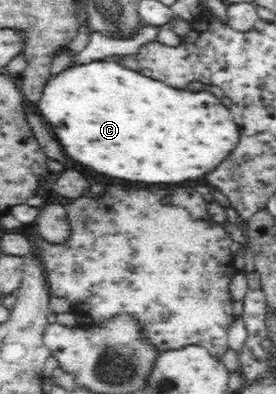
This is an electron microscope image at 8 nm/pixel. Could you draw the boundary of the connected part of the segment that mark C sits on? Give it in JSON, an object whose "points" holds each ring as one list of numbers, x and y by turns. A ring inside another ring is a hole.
{"points":[[111,59,67,67,52,77,34,106,64,153,78,165,106,177,140,183,182,183,204,177,239,143,238,127,226,101,210,92,175,89]]}

